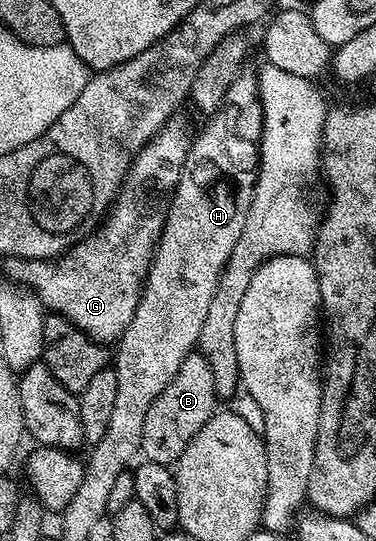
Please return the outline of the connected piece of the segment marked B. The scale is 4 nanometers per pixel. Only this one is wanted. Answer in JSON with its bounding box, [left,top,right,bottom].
[140,353,218,464]

